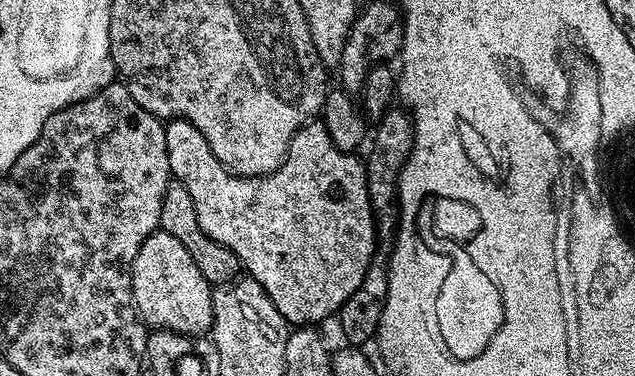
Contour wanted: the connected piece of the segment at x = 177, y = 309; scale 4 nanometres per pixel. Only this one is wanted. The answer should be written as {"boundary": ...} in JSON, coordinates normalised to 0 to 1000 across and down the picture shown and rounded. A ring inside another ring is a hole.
{"boundary":[[[246,612],[222,644],[206,713],[209,737],[209,801],[216,811],[216,835],[236,872],[280,880],[283,891],[306,896],[331,878],[335,867],[335,774],[331,745],[310,713],[304,676],[276,630],[257,612]]]}

